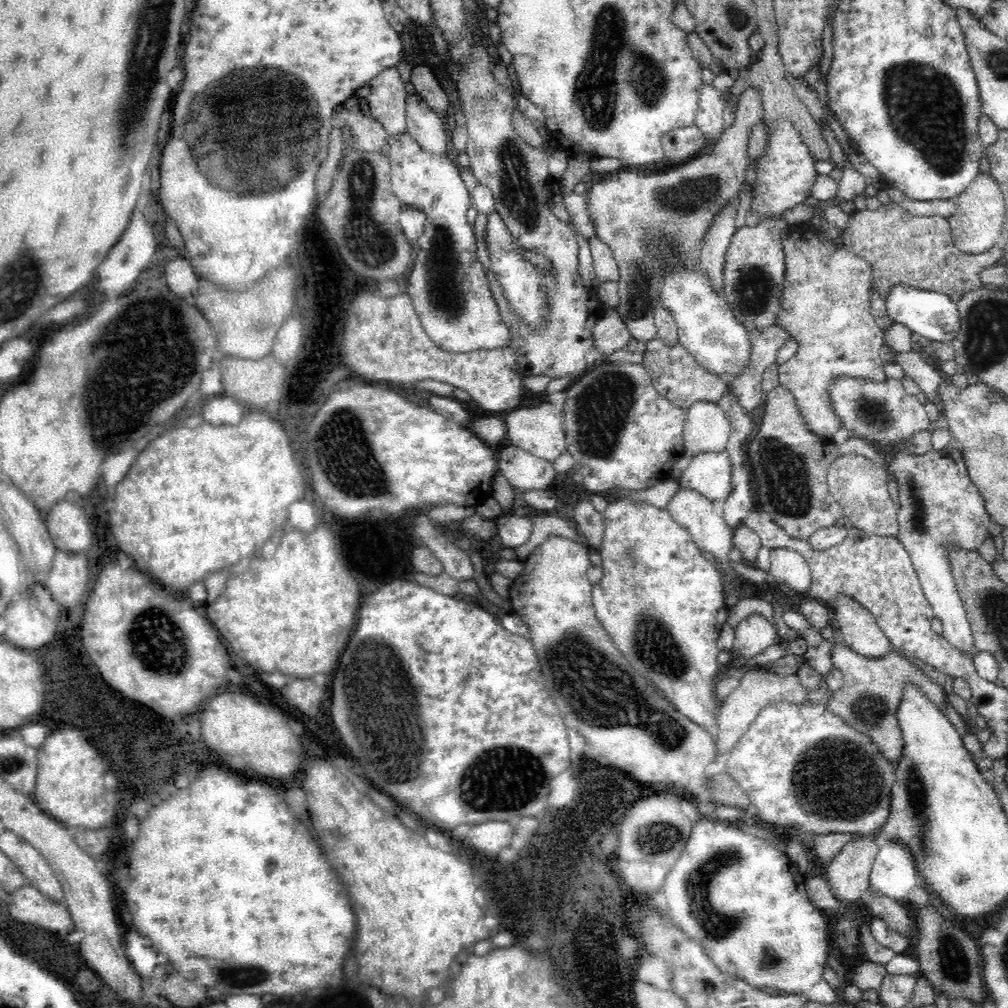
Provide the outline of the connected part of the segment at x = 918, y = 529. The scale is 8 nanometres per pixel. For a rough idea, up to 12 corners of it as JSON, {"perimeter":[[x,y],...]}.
{"perimeter":[[896,454],[900,532],[946,642],[976,640],[946,546],[992,516],[964,462]]}

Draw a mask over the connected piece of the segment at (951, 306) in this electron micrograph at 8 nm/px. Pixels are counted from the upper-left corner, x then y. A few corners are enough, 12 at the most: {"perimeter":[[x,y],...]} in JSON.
{"perimeter":[[892,286],[894,324],[952,342],[962,328],[948,294]]}

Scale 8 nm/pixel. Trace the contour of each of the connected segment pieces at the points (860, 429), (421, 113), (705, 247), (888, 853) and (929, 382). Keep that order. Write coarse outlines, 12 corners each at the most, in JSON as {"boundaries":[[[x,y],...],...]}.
{"boundaries":[[[902,382],[834,386],[852,436],[900,444],[932,424]],[[406,98],[408,134],[426,154],[446,154],[446,116]],[[730,200],[712,218],[698,258],[722,290],[726,254],[742,202]],[[886,842],[870,874],[870,894],[898,904],[916,888],[914,858]],[[900,352],[894,362],[938,406],[942,374],[918,352]]]}

